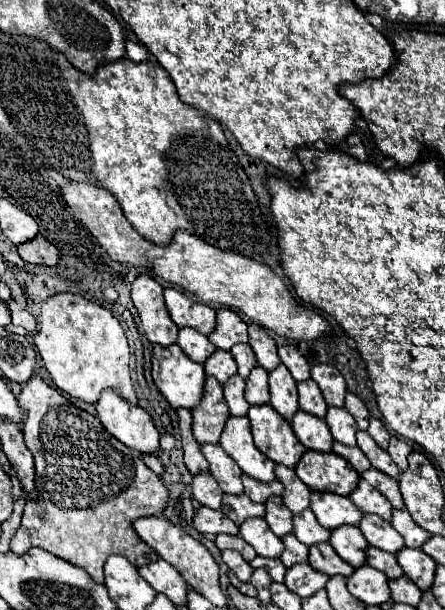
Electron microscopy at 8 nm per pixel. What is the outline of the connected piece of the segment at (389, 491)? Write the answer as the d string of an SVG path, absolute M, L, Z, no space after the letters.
M376 468L366 470L366 472L362 474L362 478L364 478L368 484L372 484L380 494L384 494L394 508L404 508L402 494L400 494L400 490L398 490L398 480L394 480L394 478L390 478L390 476L382 474L382 472L376 470Z

